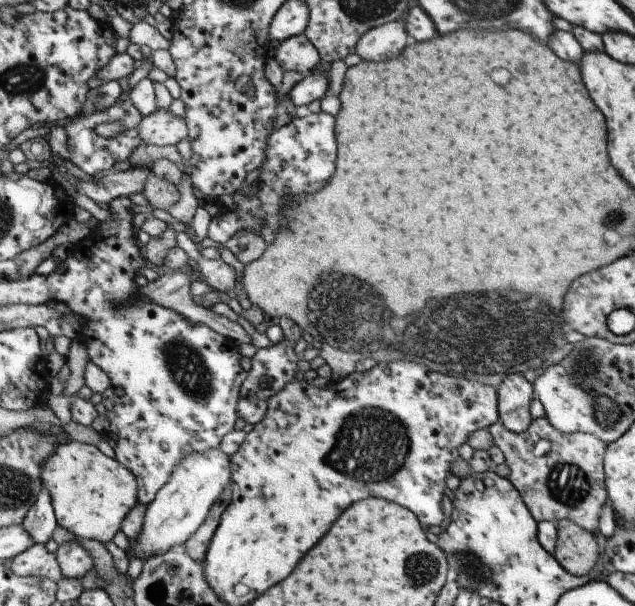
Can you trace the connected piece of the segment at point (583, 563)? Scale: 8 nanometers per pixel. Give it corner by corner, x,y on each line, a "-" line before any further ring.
561,520
554,556
574,576
587,575
600,567
602,541
577,522

